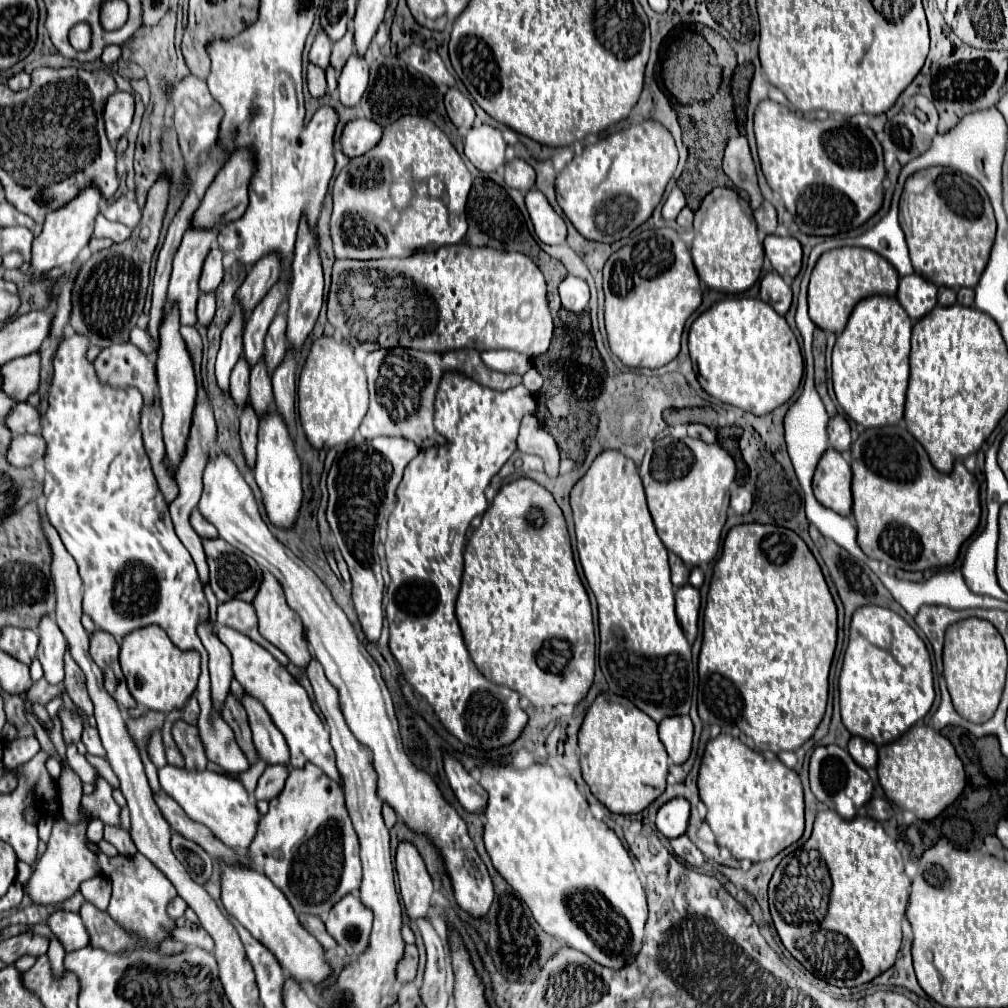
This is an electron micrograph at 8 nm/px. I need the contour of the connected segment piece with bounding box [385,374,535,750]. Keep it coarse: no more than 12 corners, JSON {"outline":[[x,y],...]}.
{"outline":[[445,374],[447,444],[405,468],[385,554],[389,648],[463,744],[527,724],[455,618],[465,534],[535,412]]}

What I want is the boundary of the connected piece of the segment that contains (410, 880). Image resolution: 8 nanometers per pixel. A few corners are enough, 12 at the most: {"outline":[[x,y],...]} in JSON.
{"outline":[[415,844],[395,866],[409,918],[427,916],[433,882]]}

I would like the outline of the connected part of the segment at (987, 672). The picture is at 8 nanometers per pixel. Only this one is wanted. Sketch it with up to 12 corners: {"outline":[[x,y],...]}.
{"outline":[[965,618],[945,632],[955,710],[987,722],[999,706],[1007,650],[997,628]]}

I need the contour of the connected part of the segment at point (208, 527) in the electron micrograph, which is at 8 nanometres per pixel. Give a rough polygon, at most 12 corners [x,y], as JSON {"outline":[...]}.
{"outline":[[191,514],[191,526],[201,538],[217,538],[217,528],[201,516]]}

